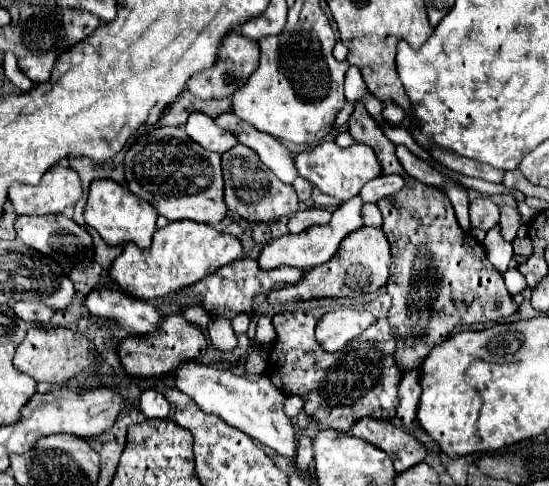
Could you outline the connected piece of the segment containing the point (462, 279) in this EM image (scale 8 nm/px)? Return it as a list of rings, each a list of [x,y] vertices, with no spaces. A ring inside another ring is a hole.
[[[407,176],[407,186],[399,194],[393,194],[391,200],[385,198],[377,202],[393,256],[387,282],[393,304],[387,312],[387,320],[397,340],[395,362],[401,372],[411,372],[419,368],[431,346],[449,338],[453,328],[499,322],[501,318],[513,316],[517,304],[507,292],[503,276],[487,260],[483,244],[459,228],[447,196]],[[425,280],[433,284],[435,290],[427,306]]]

